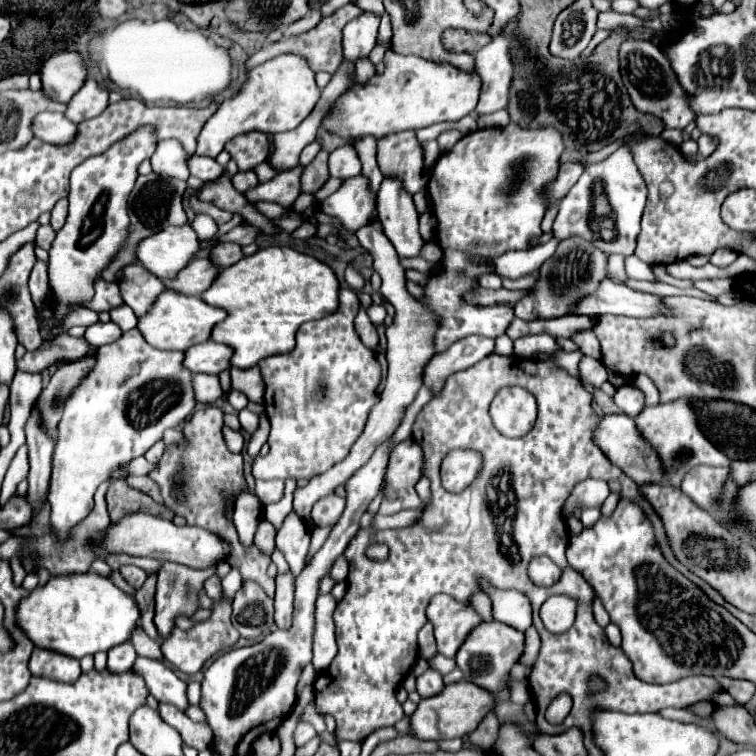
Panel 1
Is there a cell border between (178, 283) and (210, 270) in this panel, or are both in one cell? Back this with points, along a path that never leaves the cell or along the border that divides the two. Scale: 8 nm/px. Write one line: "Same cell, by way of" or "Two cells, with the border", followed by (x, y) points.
Same cell, by way of (182, 284)

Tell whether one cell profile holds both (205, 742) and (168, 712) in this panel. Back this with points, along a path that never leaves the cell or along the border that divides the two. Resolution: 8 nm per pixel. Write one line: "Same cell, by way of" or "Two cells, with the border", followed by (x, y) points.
Same cell, by way of (188, 730)

